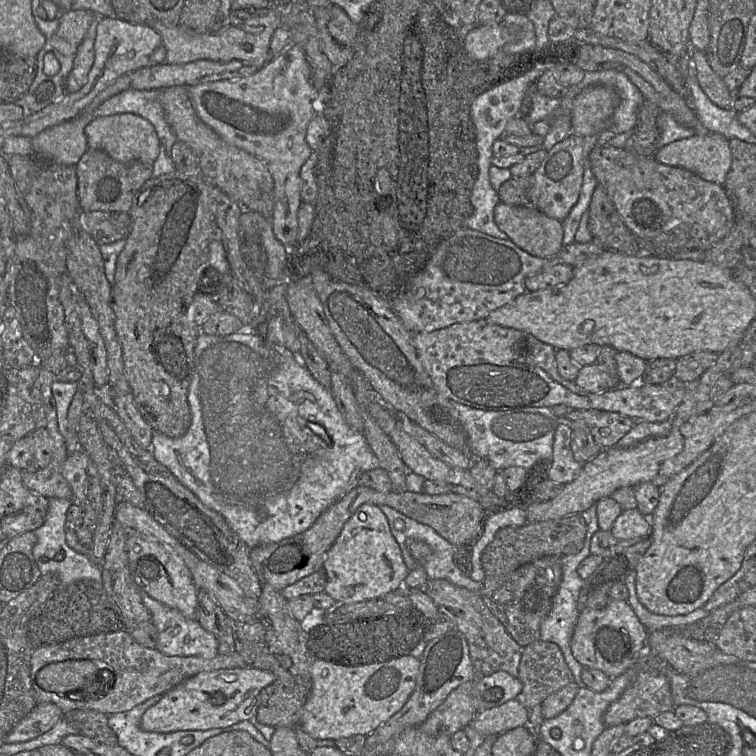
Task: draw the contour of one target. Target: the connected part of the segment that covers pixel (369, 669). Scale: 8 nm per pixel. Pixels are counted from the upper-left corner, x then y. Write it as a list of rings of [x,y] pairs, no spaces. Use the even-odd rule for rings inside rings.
[[[412,655],[351,665],[314,659],[311,693],[298,725],[316,740],[335,741],[358,734],[369,735],[405,705],[415,689],[419,669],[420,659]]]

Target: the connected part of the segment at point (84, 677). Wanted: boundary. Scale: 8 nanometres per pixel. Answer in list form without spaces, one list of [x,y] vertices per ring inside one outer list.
[[[71,659],[49,663],[36,674],[36,682],[44,689],[59,694],[88,687],[100,673],[91,660]]]

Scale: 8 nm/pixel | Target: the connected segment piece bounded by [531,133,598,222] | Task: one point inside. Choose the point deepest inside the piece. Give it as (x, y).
(557, 182)

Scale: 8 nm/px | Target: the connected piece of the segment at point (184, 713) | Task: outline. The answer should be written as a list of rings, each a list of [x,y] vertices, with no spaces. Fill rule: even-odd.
[[[238,667],[201,672],[165,693],[161,700],[150,707],[142,716],[140,727],[147,732],[170,733],[184,730],[209,730],[226,728],[238,722],[255,719],[261,690],[275,681],[269,671],[254,667]]]

